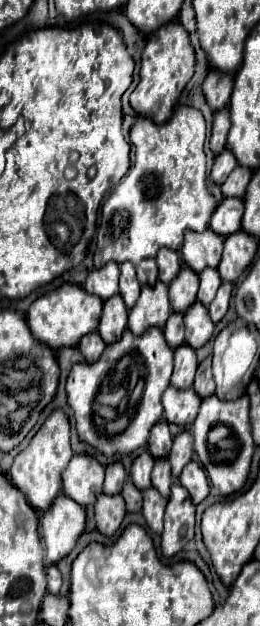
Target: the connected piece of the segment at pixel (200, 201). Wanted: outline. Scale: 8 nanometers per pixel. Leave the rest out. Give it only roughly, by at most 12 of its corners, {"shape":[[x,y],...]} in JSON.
{"shape":[[200,110],[130,126],[94,266],[178,250],[216,210]]}

